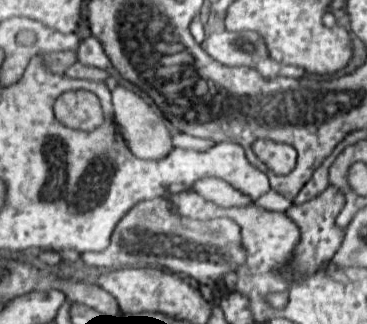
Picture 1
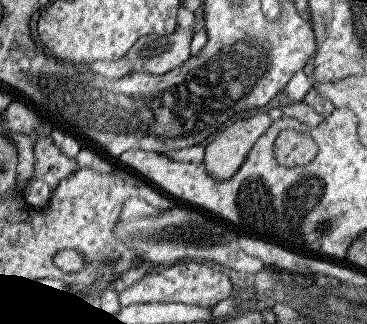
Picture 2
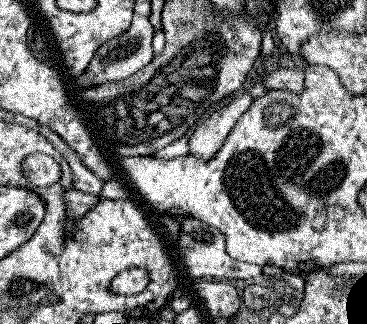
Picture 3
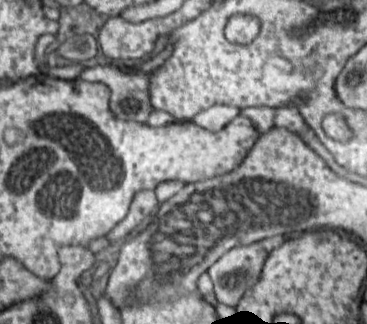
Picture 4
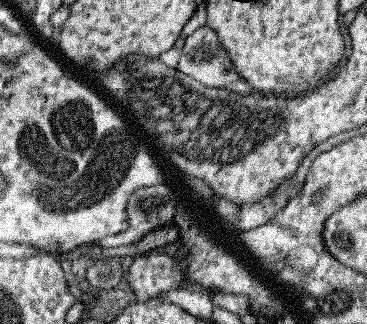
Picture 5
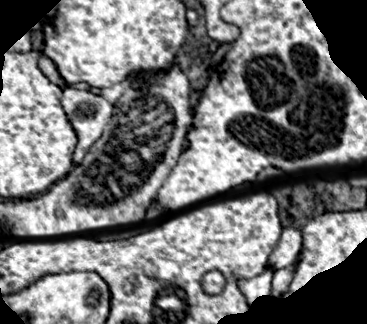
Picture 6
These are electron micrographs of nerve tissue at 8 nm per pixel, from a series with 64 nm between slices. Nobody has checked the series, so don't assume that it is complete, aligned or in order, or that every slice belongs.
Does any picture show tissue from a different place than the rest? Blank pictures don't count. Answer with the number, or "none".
none

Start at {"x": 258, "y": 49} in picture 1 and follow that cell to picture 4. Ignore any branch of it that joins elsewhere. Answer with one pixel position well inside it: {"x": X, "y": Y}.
{"x": 236, "y": 268}

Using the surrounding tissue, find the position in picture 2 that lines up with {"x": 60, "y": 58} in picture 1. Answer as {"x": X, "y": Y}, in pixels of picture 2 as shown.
{"x": 323, "y": 104}

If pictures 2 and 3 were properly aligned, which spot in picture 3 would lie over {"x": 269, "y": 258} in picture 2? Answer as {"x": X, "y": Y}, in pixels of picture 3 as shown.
{"x": 269, "y": 260}

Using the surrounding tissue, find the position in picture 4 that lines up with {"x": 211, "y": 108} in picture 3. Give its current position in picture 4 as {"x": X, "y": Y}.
{"x": 147, "y": 228}

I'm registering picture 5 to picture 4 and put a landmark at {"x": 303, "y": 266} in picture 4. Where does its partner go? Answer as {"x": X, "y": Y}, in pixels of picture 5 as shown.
{"x": 280, "y": 57}

